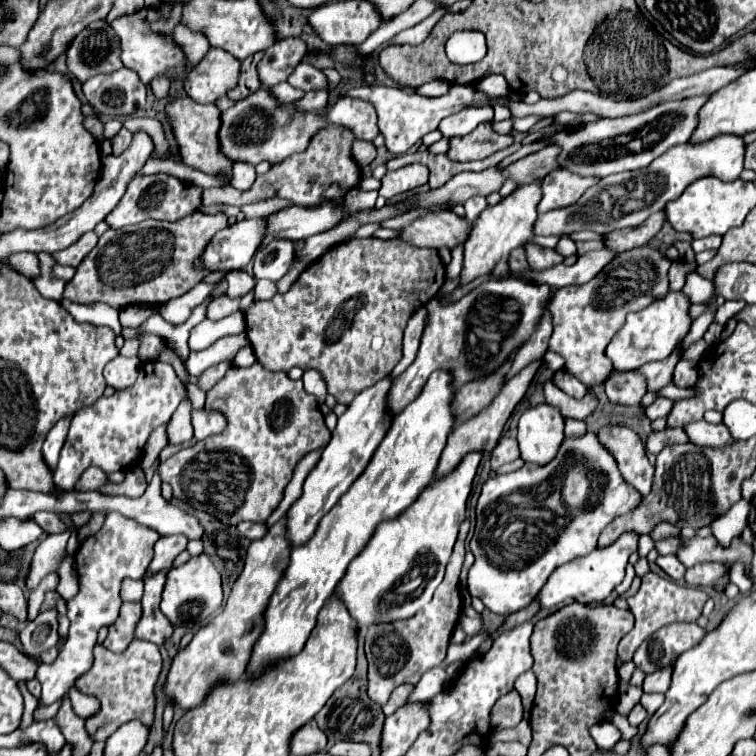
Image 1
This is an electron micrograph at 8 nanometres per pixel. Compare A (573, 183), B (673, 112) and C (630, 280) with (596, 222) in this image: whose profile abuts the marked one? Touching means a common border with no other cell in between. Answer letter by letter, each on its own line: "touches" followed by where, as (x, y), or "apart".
A: touches (573, 203)
B: touches (644, 166)
C: apart

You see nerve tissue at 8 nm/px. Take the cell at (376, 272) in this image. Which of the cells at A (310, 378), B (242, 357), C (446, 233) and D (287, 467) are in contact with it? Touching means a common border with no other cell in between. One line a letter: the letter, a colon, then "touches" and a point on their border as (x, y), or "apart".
A: touches (321, 374)
B: touches (254, 354)
C: touches (417, 246)
D: touches (270, 370)

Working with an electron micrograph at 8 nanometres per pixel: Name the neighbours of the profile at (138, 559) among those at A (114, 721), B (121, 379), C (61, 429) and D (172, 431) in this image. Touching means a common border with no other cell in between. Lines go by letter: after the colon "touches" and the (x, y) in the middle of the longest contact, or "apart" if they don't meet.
A: touches (89, 667)
B: apart
C: apart
D: apart

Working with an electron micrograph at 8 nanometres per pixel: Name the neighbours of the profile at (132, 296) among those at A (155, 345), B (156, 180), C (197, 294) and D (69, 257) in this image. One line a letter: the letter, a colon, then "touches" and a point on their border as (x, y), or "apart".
A: apart
B: touches (186, 216)
C: touches (181, 295)
D: touches (87, 253)

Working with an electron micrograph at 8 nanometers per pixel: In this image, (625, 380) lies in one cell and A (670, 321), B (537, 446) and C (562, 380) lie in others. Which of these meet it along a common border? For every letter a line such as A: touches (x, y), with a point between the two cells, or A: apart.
A: touches (625, 370)
B: apart
C: apart

